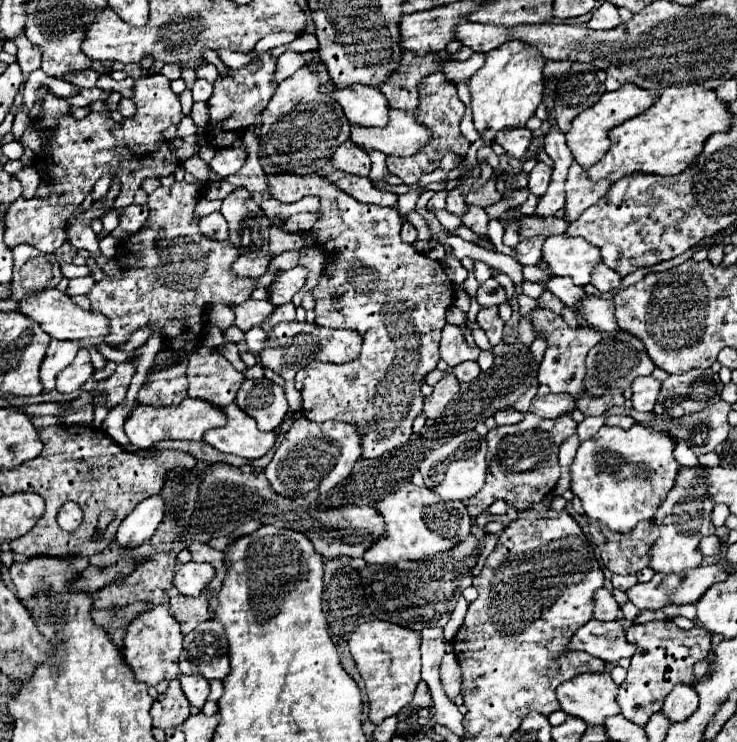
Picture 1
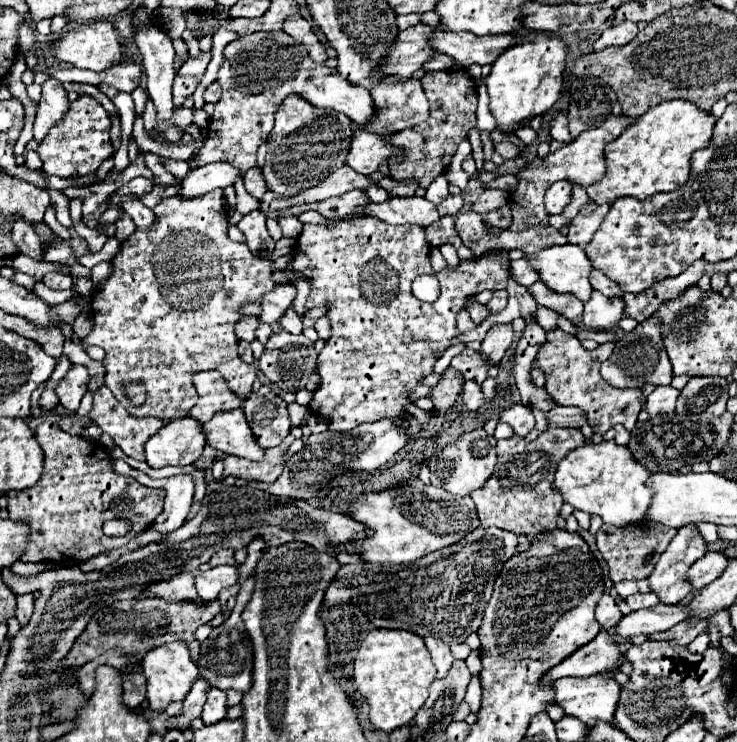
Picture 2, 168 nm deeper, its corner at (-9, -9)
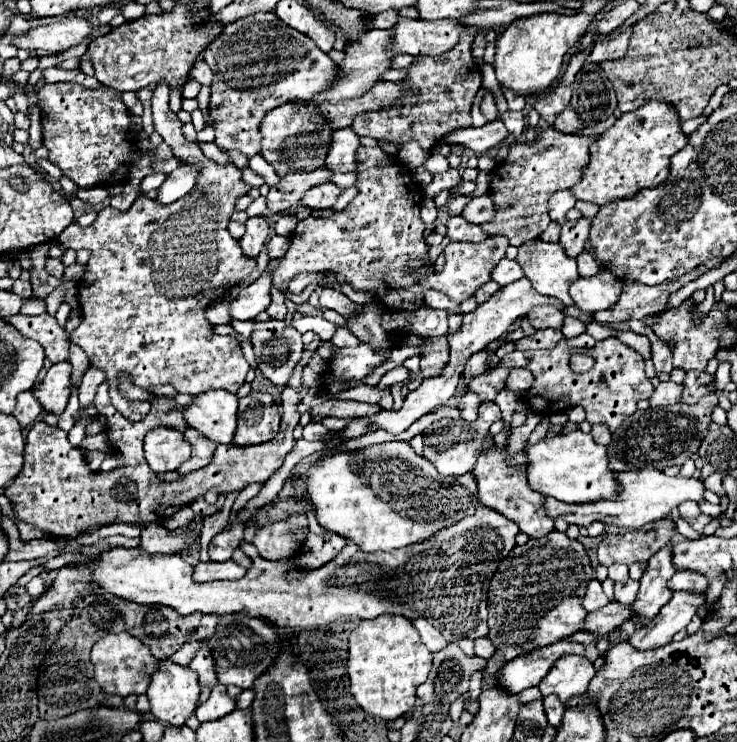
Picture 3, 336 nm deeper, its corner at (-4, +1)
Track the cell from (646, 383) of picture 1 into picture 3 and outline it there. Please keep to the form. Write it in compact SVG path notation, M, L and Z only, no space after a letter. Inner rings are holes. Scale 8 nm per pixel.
M661 382L661 384L653 390L653 394L651 394L651 398L649 398L649 404L651 404L653 408L671 406L671 404L675 404L675 402L679 400L681 392L683 392L681 384L675 384L675 382Z

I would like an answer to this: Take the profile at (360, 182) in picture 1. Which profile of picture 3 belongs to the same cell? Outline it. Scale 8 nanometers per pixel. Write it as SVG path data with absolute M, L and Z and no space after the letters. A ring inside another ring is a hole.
M321 184L317 188L311 188L303 196L303 206L307 208L331 208L341 194L341 188L337 184Z

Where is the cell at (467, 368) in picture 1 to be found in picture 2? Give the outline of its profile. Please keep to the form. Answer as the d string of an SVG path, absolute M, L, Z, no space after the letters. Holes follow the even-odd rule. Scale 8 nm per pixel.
M466 382L464 392L462 392L462 402L466 404L468 410L478 410L484 404L482 388L478 384L474 384L474 382Z

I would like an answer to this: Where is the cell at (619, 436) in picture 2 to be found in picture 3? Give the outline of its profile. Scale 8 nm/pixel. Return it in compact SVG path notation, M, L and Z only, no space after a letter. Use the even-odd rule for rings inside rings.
M603 424L593 426L591 436L593 436L593 440L595 440L597 444L605 444L605 446L607 446L607 444L611 442L611 430L607 430L607 426L603 426Z

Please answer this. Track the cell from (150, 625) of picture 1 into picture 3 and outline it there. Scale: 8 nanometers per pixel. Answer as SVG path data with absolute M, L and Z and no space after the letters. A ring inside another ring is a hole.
M171 658L159 660L159 666L151 674L151 684L147 688L147 698L151 702L151 714L157 720L169 722L171 726L183 726L185 720L195 712L199 694L201 694L201 690L199 690L199 684L197 684L195 670L191 670L189 666L175 664Z

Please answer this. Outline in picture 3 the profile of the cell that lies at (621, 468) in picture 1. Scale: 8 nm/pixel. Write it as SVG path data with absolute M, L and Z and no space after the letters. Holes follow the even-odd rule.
M581 430L545 438L527 450L527 460L529 486L543 496L551 496L569 504L615 500L615 496L619 496L621 484L615 480L615 472L609 468L607 446L597 444L591 434L583 434Z

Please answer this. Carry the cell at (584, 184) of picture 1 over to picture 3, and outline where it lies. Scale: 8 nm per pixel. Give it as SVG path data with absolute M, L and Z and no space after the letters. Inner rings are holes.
M585 216L579 218L577 222L565 222L561 228L561 238L559 242L563 244L565 252L569 256L579 256L585 250L585 242L589 238L589 230L591 230L591 220L587 220Z

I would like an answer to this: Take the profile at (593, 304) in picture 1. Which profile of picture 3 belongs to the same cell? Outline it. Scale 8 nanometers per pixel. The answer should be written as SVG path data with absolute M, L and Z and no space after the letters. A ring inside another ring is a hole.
M603 270L599 276L579 278L571 286L571 298L579 310L593 314L611 308L619 300L621 286L623 282L617 276Z

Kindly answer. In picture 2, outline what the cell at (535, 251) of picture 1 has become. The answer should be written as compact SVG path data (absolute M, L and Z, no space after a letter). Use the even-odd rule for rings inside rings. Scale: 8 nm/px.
M522 258L522 260L514 260L512 264L510 264L510 268L512 268L512 276L514 276L514 280L520 284L520 286L532 286L536 280L538 280L538 274L528 266L528 260L526 258Z

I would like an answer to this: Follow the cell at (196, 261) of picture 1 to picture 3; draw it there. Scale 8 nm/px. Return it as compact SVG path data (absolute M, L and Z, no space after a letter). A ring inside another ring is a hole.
M163 80L153 90L151 106L155 130L171 146L173 156L182 163L197 164L201 168L201 178L197 180L195 188L173 204L155 204L155 200L139 196L125 212L107 206L97 214L97 220L91 226L81 228L77 222L73 222L59 234L59 242L65 242L65 248L77 250L77 247L85 247L91 248L93 252L87 264L87 272L77 284L81 324L71 332L69 338L87 352L91 366L105 372L107 384L111 386L111 404L129 420L141 420L150 411L151 403L129 402L117 392L115 378L121 370L127 372L145 392L151 392L149 388L153 386L171 384L181 394L199 394L215 388L223 388L235 394L245 384L245 376L251 368L241 352L239 342L233 336L219 336L213 332L213 326L205 318L207 308L215 300L223 298L235 284L243 282L257 268L257 260L245 256L239 240L235 240L227 230L235 200L241 194L247 194L249 186L241 180L239 168L233 164L217 164L205 158L197 142L187 142L183 138L183 124L177 114L169 110L169 88L163 84Z

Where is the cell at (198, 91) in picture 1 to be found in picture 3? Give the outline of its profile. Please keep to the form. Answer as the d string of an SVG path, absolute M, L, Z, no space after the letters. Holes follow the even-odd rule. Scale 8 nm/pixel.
M197 62L195 68L191 70L191 78L195 78L201 86L209 86L213 80L213 72L205 62Z

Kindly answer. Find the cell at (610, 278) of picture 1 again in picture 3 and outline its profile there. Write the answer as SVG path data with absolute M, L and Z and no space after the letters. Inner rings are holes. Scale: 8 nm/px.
M581 252L577 256L577 264L579 264L579 274L583 278L589 278L589 276L597 276L597 272L601 270L601 266L597 264L597 260L589 254L589 252Z

